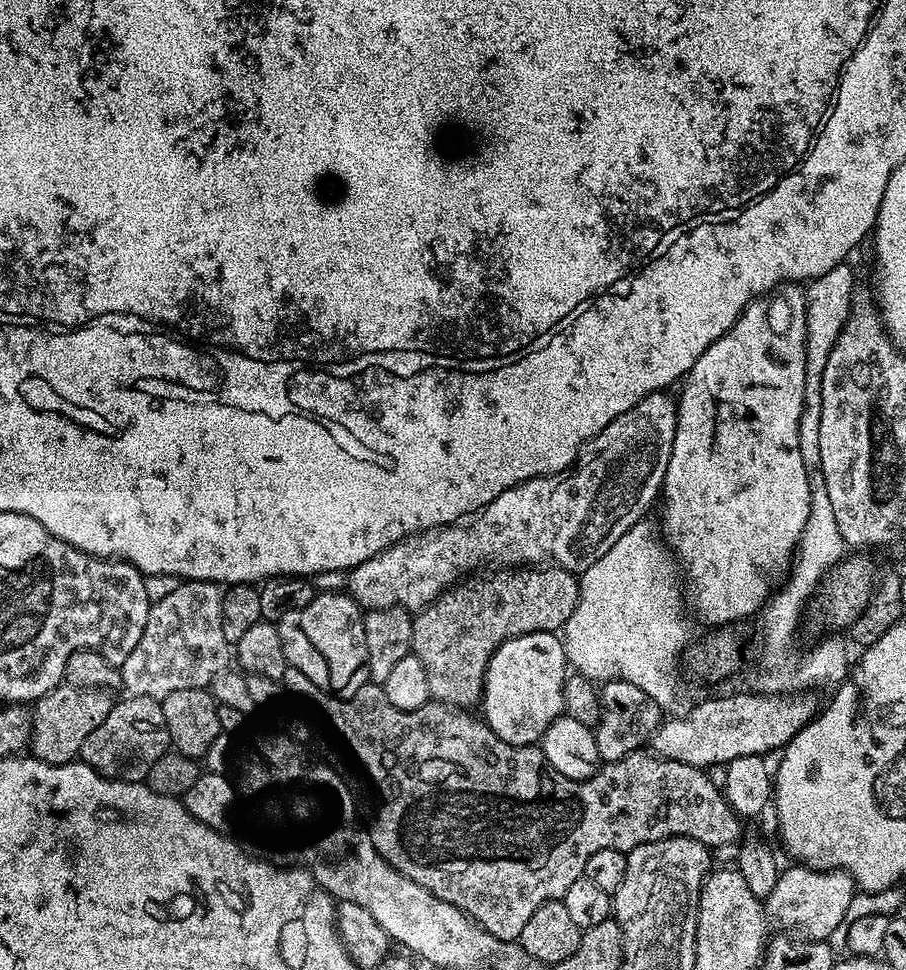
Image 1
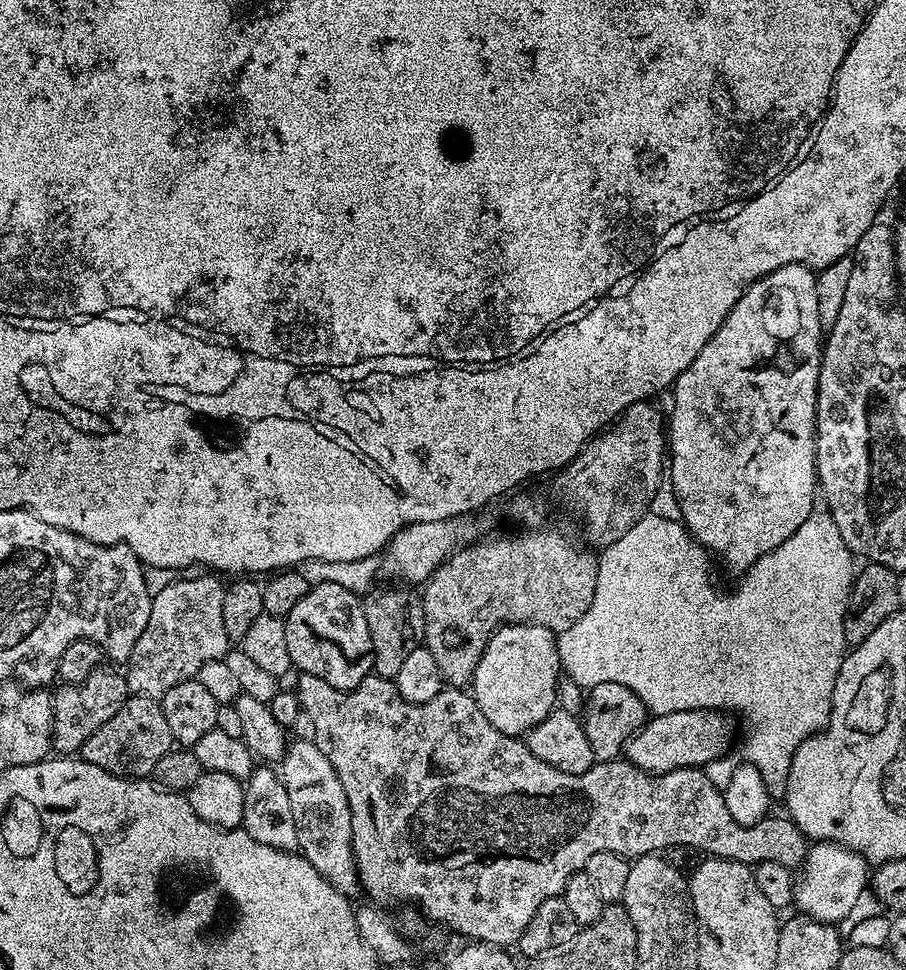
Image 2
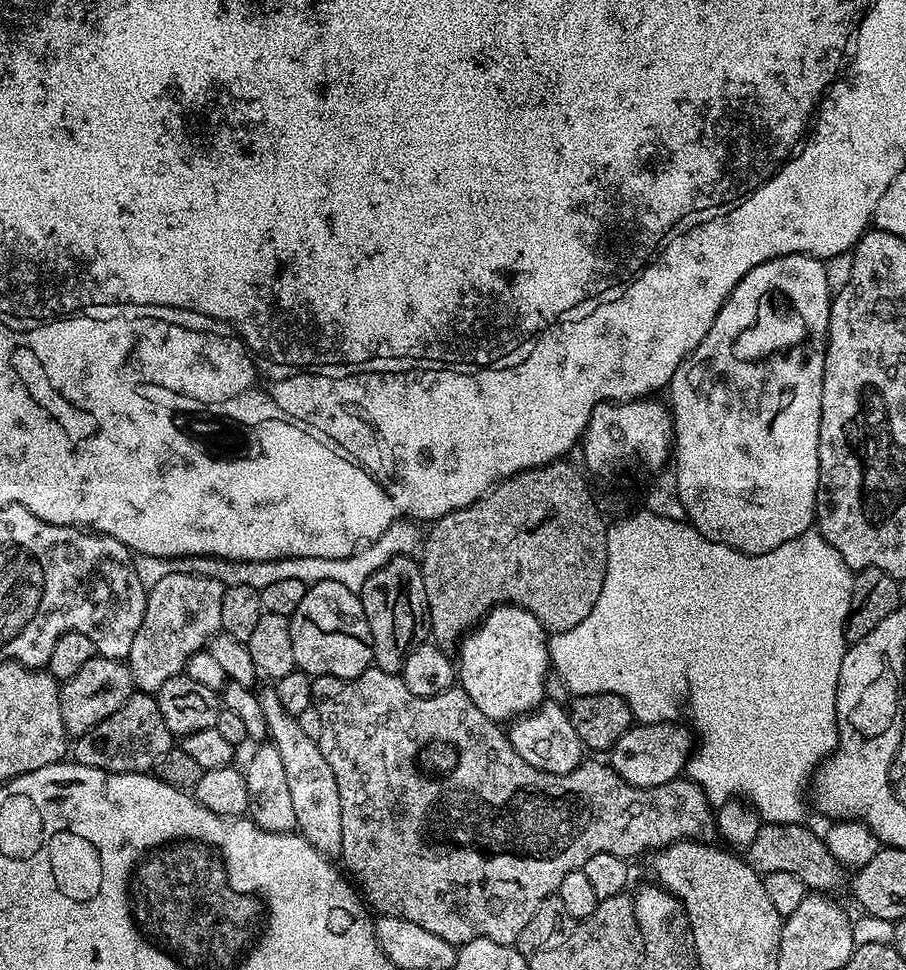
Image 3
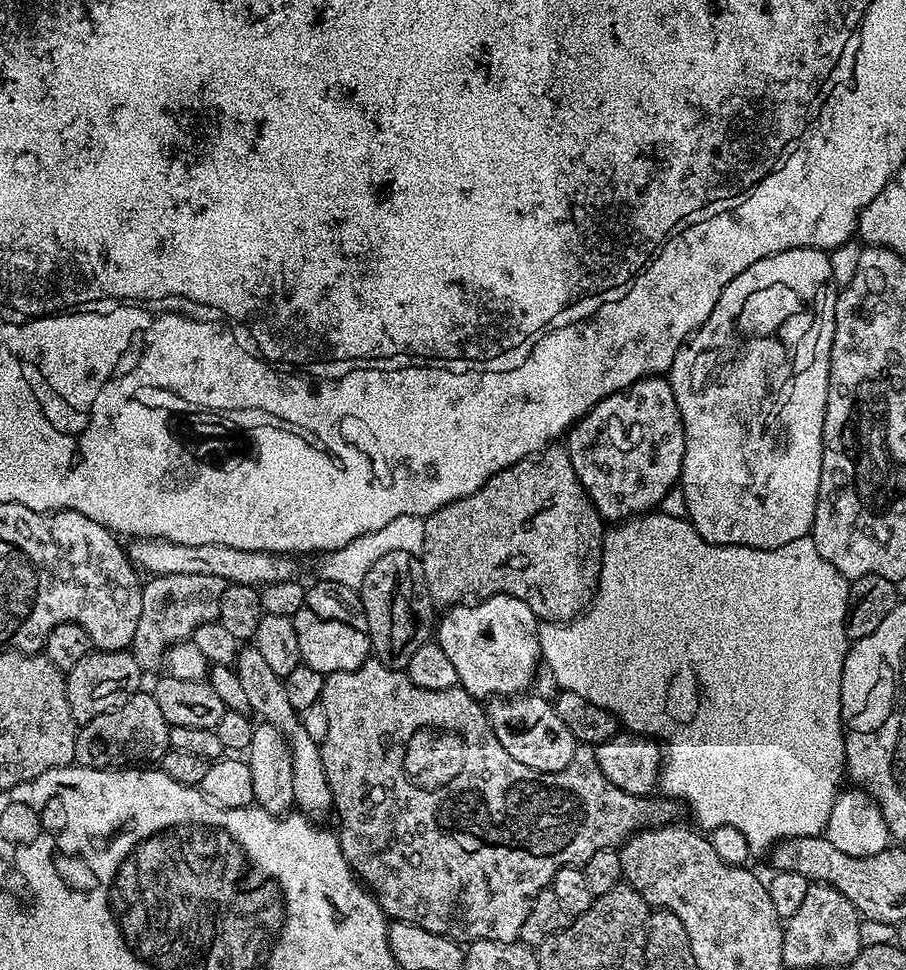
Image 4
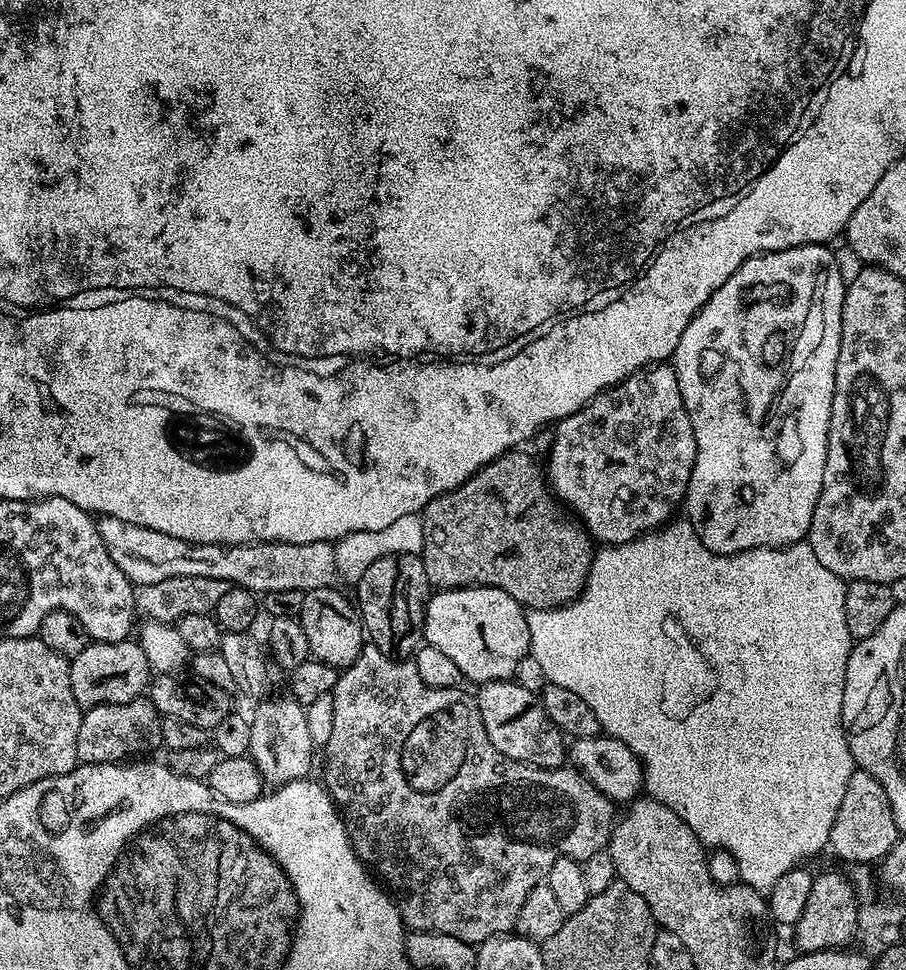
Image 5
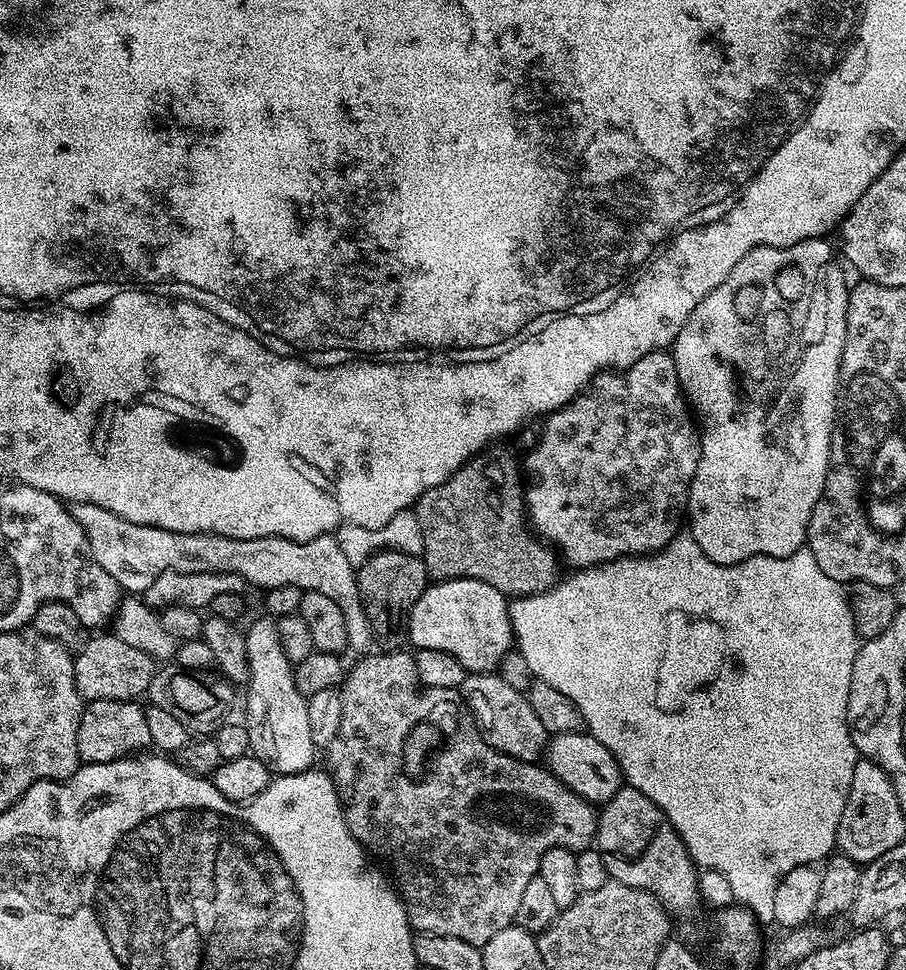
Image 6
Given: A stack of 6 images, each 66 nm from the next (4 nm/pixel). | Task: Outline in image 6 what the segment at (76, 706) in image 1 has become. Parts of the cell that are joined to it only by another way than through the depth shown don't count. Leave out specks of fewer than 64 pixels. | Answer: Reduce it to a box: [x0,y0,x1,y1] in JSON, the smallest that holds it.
[74,634,158,701]

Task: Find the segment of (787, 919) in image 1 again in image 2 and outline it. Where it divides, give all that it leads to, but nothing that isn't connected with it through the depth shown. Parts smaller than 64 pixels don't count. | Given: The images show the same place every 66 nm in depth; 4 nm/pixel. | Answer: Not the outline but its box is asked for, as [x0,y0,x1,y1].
[794,842,870,925]

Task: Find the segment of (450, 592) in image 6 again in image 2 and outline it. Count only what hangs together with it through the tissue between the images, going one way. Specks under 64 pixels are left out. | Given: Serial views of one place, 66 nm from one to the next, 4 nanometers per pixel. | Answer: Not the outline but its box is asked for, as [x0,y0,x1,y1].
[470,624,562,738]

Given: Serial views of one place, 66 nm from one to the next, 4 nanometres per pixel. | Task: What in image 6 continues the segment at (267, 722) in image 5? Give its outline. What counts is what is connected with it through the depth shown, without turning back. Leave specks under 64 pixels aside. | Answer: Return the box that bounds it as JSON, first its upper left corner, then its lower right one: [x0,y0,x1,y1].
[242,619,318,776]

